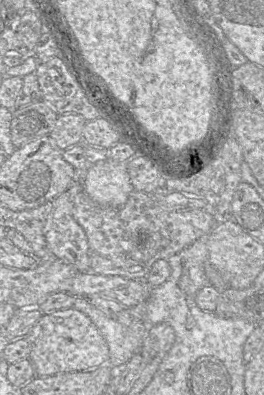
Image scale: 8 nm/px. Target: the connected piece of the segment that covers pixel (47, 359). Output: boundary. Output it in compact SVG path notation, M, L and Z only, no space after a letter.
M74 308L43 314L26 338L30 345L28 360L37 376L86 371L106 365L109 360L108 345L97 327Z

